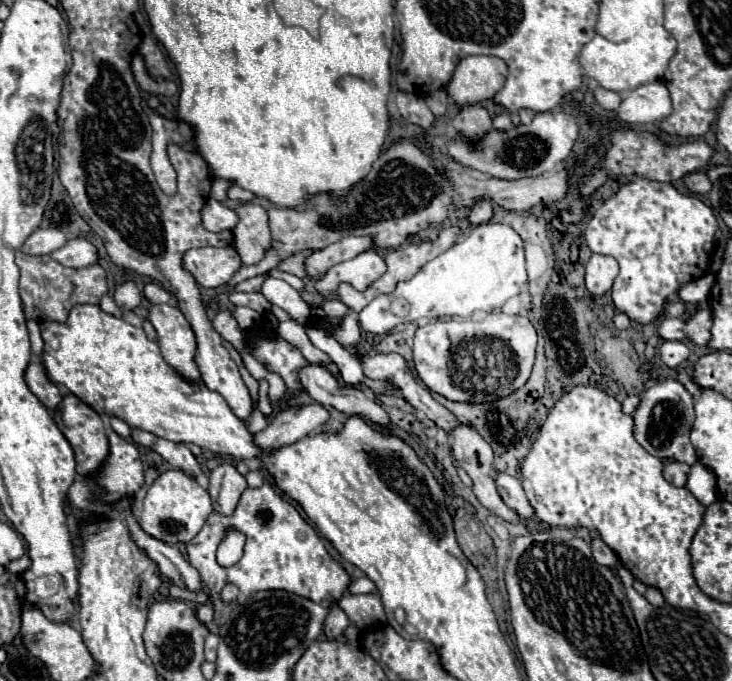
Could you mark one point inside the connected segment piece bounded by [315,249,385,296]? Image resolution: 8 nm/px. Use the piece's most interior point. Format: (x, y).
(365, 269)

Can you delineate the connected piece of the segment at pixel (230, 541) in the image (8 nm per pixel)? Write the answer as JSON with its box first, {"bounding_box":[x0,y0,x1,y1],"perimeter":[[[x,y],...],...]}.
{"bounding_box":[217,529,245,567],"perimeter":[[[235,529],[227,531],[227,537],[221,541],[221,545],[217,549],[219,565],[223,565],[223,567],[235,565],[241,559],[241,555],[243,555],[243,543],[245,543],[245,535],[243,533],[239,533]]]}

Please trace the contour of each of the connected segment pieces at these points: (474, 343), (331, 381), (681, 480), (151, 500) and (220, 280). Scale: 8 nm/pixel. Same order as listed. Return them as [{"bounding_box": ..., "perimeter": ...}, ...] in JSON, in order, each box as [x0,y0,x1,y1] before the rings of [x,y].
[{"bounding_box":[413,313,537,403],"perimeter":[[[489,313],[483,321],[437,321],[419,327],[413,361],[421,381],[451,401],[487,403],[523,387],[535,361],[537,333],[527,317]]]},{"bounding_box":[299,365,391,427],"perimeter":[[[305,365],[299,371],[299,381],[305,393],[325,407],[335,407],[345,415],[359,415],[377,425],[389,427],[391,421],[383,407],[363,389],[341,383],[325,365]]]},{"bounding_box":[663,461,691,487],"perimeter":[[[671,461],[671,463],[665,465],[663,475],[665,475],[665,479],[667,479],[671,485],[675,485],[675,487],[685,487],[687,477],[689,477],[689,469],[691,469],[691,467],[685,465],[685,463]]]},{"bounding_box":[137,469,213,545],"perimeter":[[[169,469],[161,473],[153,485],[147,489],[143,507],[137,515],[137,523],[143,527],[143,531],[163,543],[177,545],[177,543],[187,543],[191,541],[207,521],[209,513],[213,511],[211,507],[211,497],[209,493],[189,475],[185,475],[179,469]]]},{"bounding_box":[183,247,243,287],"perimeter":[[[199,247],[185,253],[183,265],[201,287],[221,287],[243,263],[233,247]]]}]

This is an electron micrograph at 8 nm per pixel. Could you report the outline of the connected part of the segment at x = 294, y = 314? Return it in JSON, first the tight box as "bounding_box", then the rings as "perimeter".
{"bounding_box":[261,277,307,325],"perimeter":[[[269,277],[263,283],[261,293],[265,295],[267,301],[279,305],[293,321],[297,321],[299,325],[307,325],[307,303],[289,283],[285,283],[283,279]]]}

